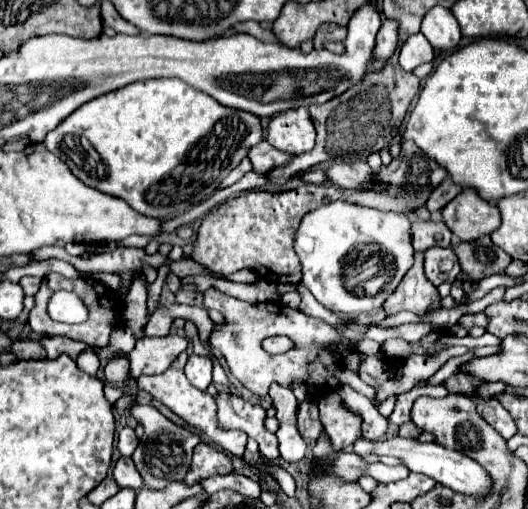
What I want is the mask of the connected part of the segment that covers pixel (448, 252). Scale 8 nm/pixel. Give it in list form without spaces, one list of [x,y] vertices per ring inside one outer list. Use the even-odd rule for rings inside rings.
[[[429,248],[425,252],[425,276],[435,284],[439,286],[443,280],[439,278],[439,274],[443,272],[441,270],[441,262],[443,260],[455,260],[455,254],[451,248]]]

